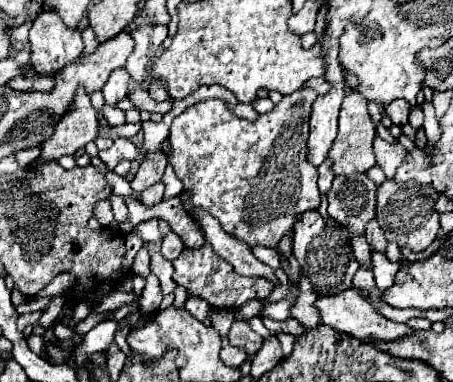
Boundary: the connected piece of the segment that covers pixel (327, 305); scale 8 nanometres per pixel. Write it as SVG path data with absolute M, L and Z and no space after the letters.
M353 288L341 292L341 294L335 294L335 296L323 296L323 298L319 298L315 304L317 304L319 312L321 312L323 324L333 326L333 328L339 330L339 332L347 332L347 334L351 334L353 338L359 338L359 340L369 338L369 336L379 338L379 340L395 340L395 338L399 338L399 336L411 332L411 328L409 328L407 324L399 324L399 322L387 320L381 312L377 312L377 310L369 304L367 298L363 298L363 296L361 296L357 290L353 290Z

